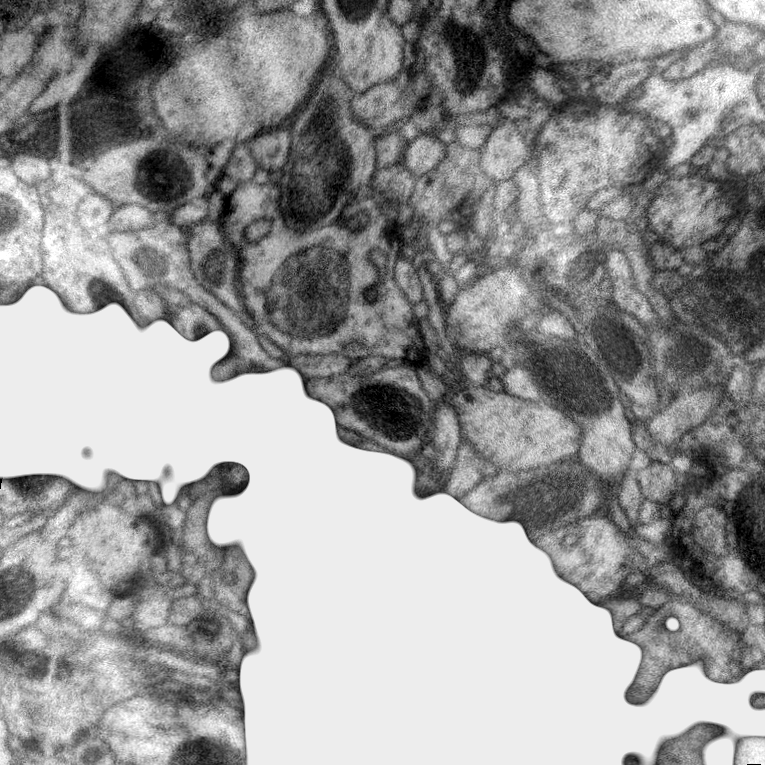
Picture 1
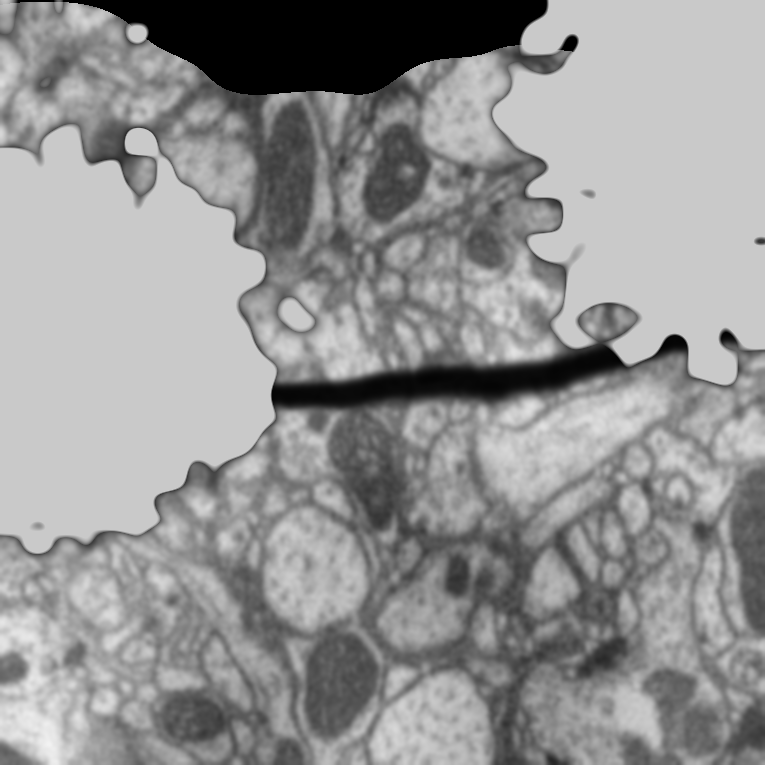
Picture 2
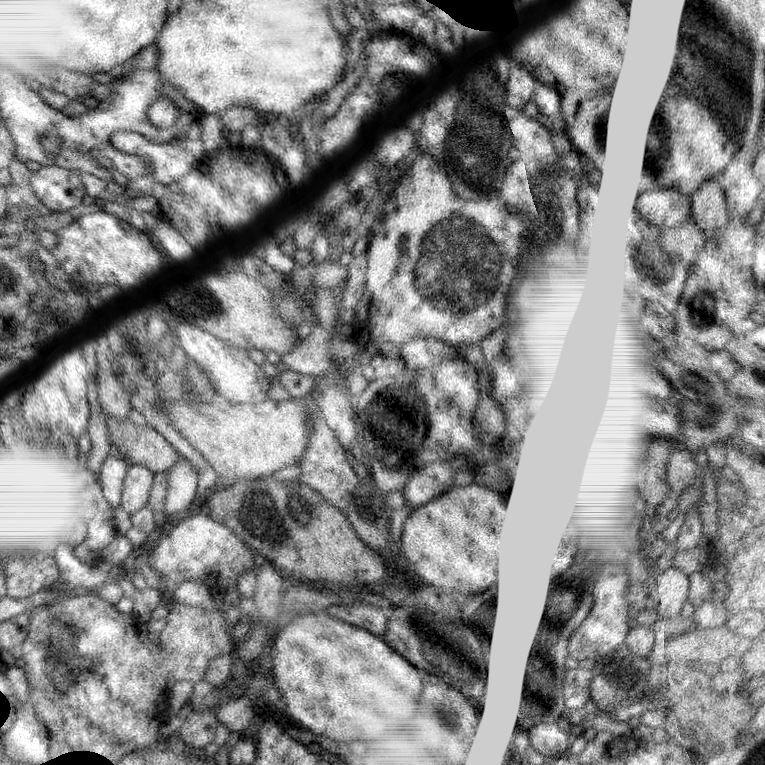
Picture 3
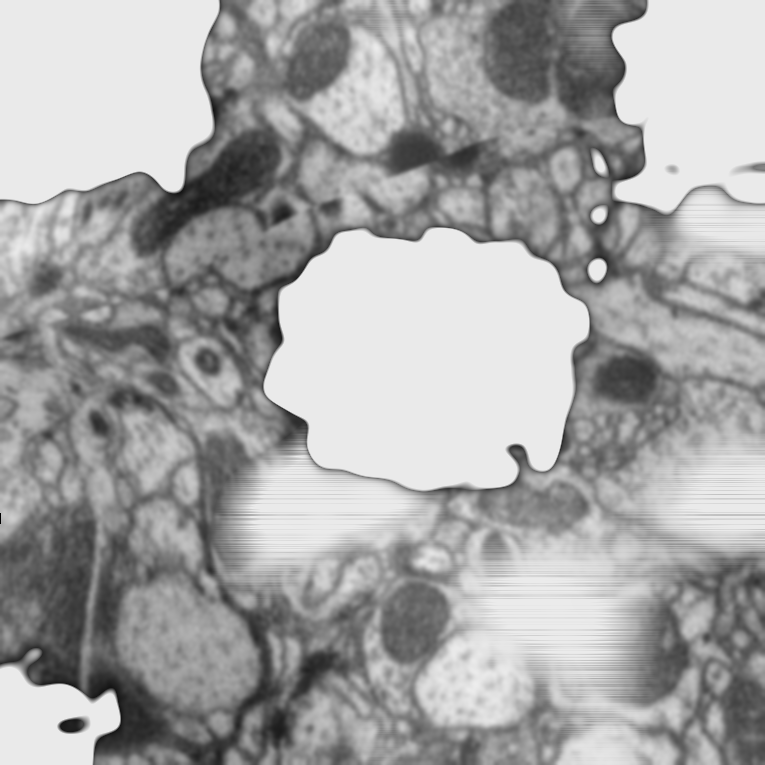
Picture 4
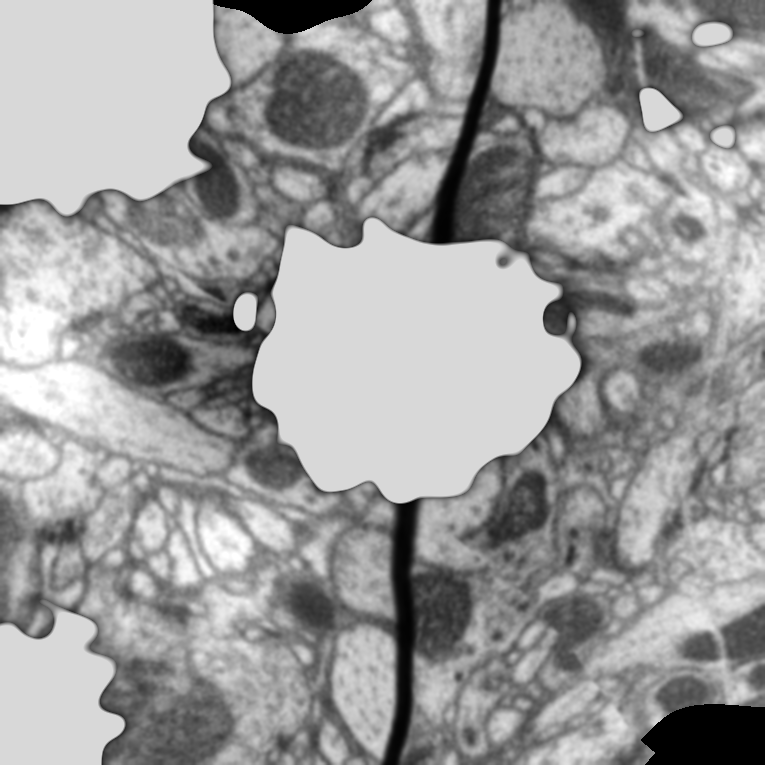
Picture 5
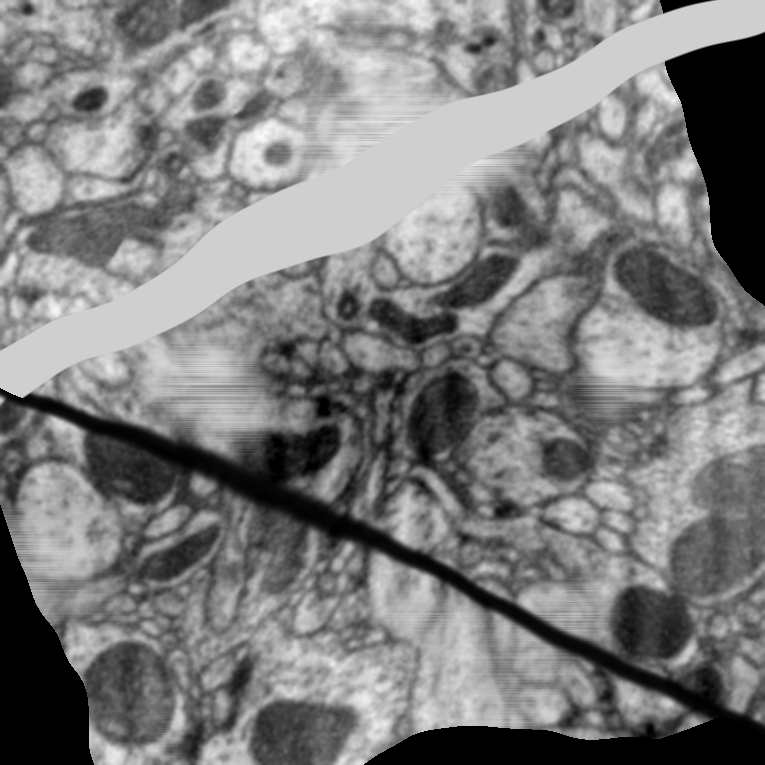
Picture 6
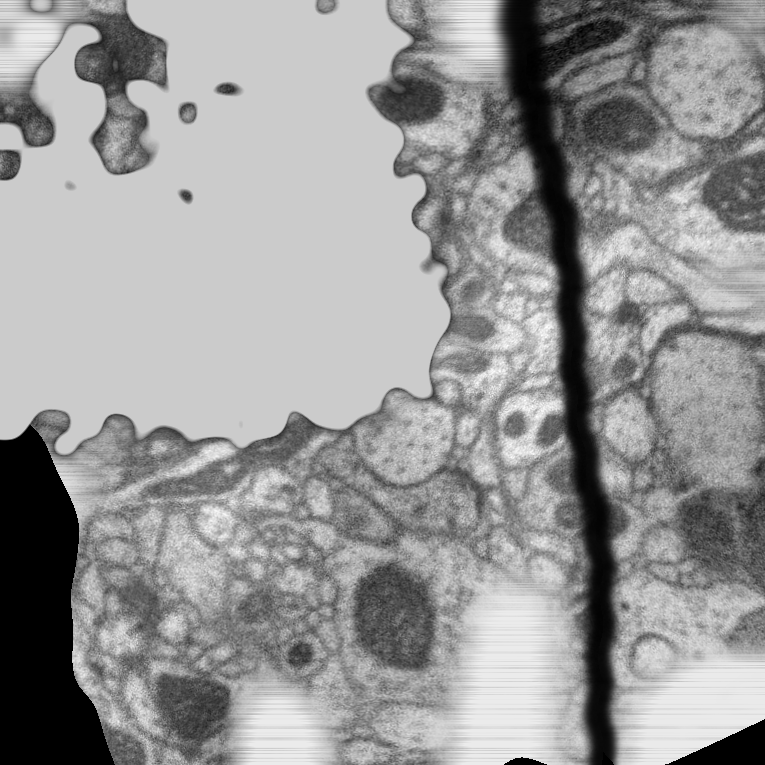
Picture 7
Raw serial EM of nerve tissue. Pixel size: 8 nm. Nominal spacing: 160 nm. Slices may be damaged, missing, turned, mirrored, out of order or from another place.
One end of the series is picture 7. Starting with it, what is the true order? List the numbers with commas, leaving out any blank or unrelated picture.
7, 6, 4, 5, 2, 3, 1

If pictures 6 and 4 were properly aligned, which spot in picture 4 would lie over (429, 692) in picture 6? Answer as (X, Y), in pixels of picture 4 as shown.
(731, 377)

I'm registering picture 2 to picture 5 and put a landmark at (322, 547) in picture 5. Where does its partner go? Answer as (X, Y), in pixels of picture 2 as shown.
(468, 582)

